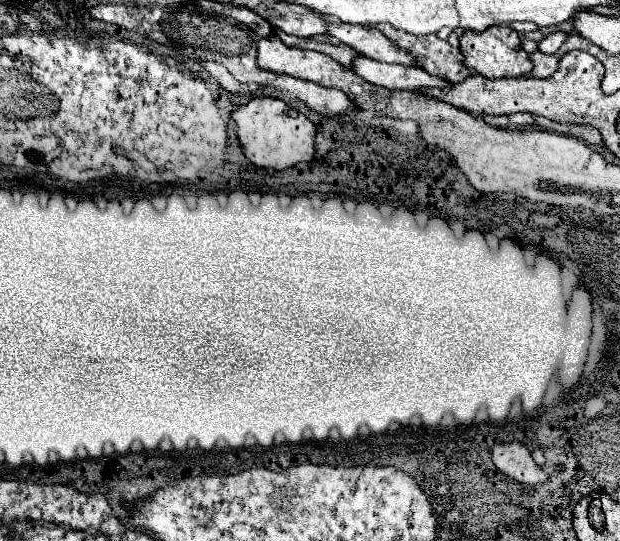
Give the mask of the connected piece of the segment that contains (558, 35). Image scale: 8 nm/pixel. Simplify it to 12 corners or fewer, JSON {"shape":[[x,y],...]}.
{"shape":[[565,31],[549,33],[539,41],[539,51],[553,55],[569,37]]}

